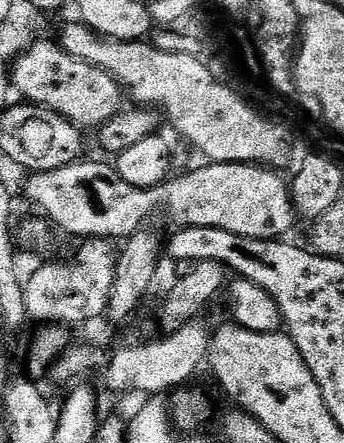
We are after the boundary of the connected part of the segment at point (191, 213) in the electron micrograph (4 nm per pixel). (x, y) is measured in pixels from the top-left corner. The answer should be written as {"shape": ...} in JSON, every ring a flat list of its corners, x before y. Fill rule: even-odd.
{"shape":[[88,160,74,161,52,172,33,173,25,183,24,194,36,204,39,210,59,231,80,236,87,239,127,240,141,231,143,224,150,215,160,211,163,206,167,216,183,228,214,228,234,233,238,237,260,238,261,240,275,240,285,237,296,219,295,206,291,197,287,181,279,177,273,169,247,164,215,164,209,163,184,175,179,181,167,179,157,188,132,187,124,181,113,165,102,162,88,162]]}

